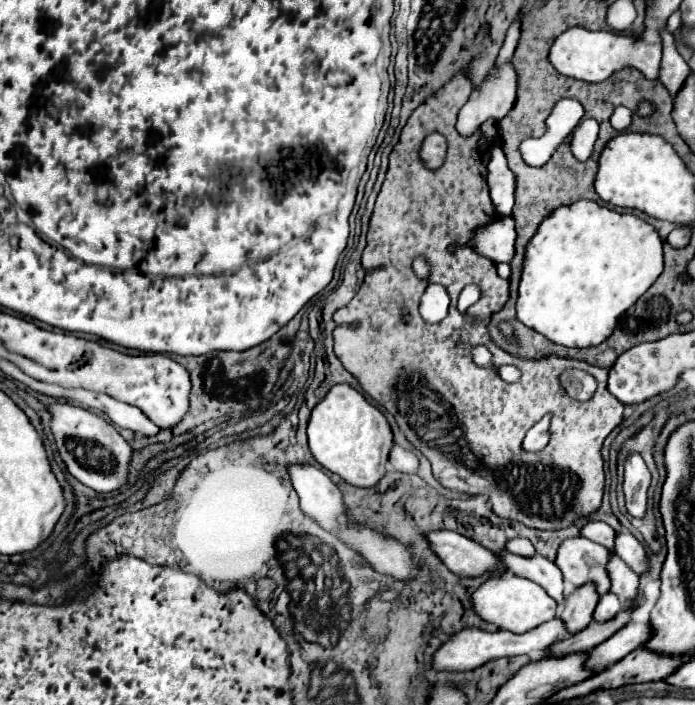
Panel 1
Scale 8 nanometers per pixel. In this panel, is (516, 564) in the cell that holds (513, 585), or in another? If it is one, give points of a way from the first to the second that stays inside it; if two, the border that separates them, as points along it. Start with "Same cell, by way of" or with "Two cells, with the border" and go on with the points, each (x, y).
Two cells, with the border (507, 571), (524, 576), (539, 584), (560, 607)

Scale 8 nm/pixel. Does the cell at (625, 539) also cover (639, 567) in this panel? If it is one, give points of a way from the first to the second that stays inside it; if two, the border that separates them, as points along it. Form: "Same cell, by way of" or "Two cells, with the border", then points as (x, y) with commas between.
Same cell, by way of (629, 553)

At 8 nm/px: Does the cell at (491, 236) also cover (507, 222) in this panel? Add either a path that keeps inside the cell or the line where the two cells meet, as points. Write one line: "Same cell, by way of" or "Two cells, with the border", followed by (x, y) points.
Same cell, by way of (505, 230)

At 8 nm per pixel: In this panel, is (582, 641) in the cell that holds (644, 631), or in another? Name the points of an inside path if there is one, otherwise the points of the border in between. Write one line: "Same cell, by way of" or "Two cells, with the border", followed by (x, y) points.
Two cells, with the border (590, 651), (611, 638), (615, 632), (618, 632), (631, 621)

